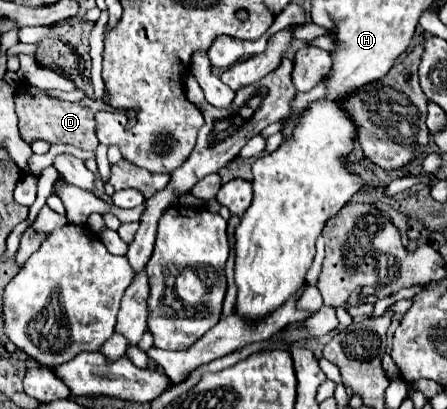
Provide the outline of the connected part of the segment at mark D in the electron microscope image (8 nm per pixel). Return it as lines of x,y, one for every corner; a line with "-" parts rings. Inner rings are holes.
30,88
30,90
32,94
16,96
16,116
20,120
20,136
26,142
46,140
46,142
58,142
58,144
74,144
76,148
94,151
98,146
94,114
108,108
102,100
86,98
80,102
62,102
62,100
48,98
44,90
38,90
38,88

